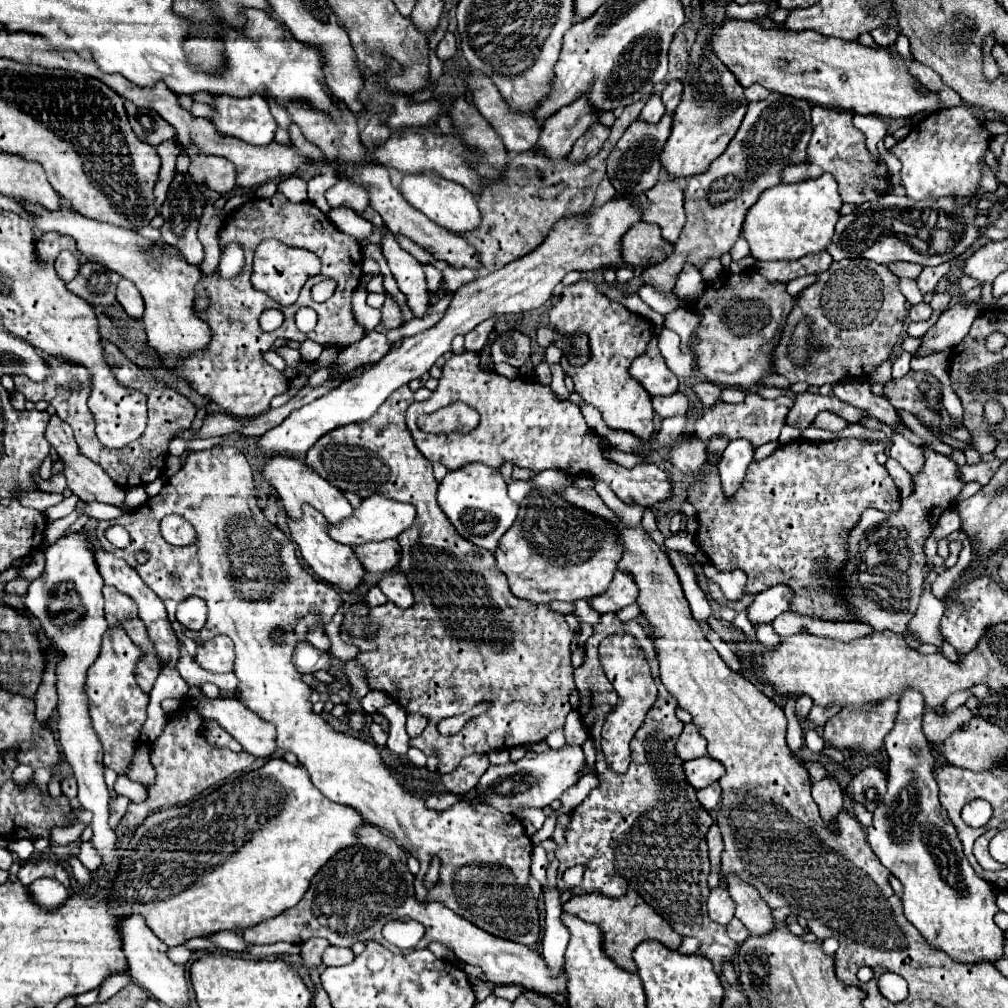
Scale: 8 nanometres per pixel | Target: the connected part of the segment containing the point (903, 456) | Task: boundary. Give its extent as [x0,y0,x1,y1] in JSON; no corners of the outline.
[892,434,924,474]

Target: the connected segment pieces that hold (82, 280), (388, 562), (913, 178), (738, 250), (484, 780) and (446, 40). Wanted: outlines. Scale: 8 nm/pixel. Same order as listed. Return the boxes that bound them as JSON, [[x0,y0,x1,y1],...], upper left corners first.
[[66,272,120,306],[354,540,400,574],[892,106,992,200],[730,238,750,262],[476,744,586,814],[436,32,458,62]]

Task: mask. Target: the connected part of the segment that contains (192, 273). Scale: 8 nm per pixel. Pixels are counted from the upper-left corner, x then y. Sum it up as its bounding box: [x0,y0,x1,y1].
[18,202,210,364]

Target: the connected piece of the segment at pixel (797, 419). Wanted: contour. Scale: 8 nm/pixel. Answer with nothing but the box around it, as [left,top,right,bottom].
[786,392,868,430]

